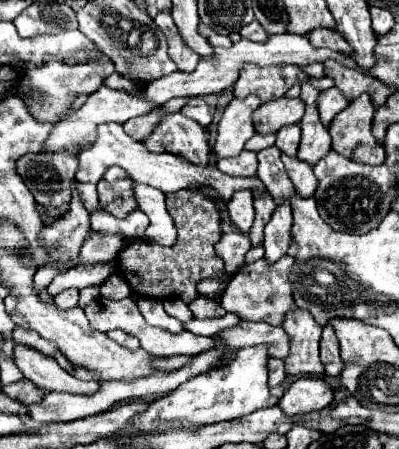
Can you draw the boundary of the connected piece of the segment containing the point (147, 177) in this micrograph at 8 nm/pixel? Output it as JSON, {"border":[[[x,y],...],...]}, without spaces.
{"border":[[[105,123],[99,127],[97,133],[97,141],[89,147],[83,149],[79,153],[79,171],[77,171],[77,181],[79,183],[97,183],[101,179],[101,175],[107,171],[107,167],[111,165],[119,165],[123,167],[129,177],[137,183],[145,183],[151,185],[163,193],[175,193],[181,189],[189,189],[189,187],[211,187],[219,193],[219,197],[223,201],[229,201],[233,197],[233,193],[237,191],[253,191],[253,193],[265,193],[265,185],[255,179],[255,177],[231,177],[221,173],[217,167],[197,167],[193,163],[189,163],[185,157],[177,157],[171,153],[151,153],[147,151],[147,147],[143,143],[133,141],[129,135],[125,135],[123,127],[117,123]]]}

